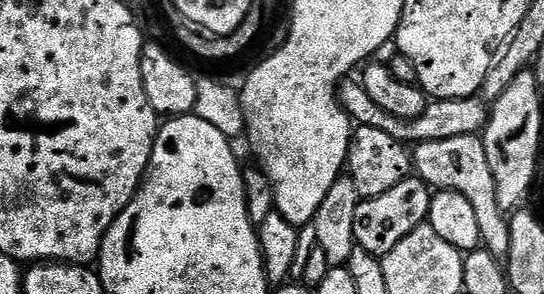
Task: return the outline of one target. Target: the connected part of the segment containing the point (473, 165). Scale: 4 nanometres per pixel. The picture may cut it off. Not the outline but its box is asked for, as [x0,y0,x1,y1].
[412,135,510,259]

